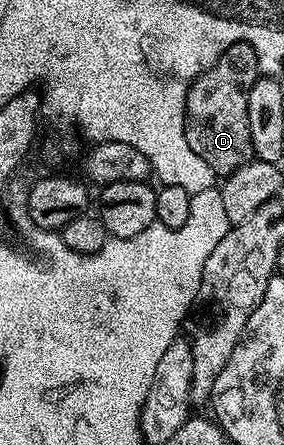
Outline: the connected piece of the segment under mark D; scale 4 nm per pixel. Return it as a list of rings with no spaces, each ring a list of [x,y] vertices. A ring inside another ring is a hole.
[[[234,43],[217,56],[211,70],[203,71],[191,83],[186,93],[186,140],[196,157],[204,157],[215,172],[229,173],[252,159],[246,98],[258,78],[258,54],[252,45]]]

